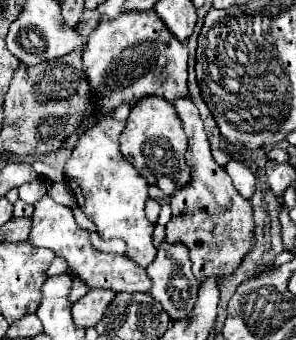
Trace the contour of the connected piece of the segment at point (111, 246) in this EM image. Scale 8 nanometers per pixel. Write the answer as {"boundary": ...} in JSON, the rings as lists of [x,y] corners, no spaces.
{"boundary":[[[95,232],[90,233],[90,235],[93,238],[93,246],[97,246],[97,250],[103,250],[103,252],[119,252],[119,254],[125,254],[127,252],[127,244],[121,238],[117,238],[117,240],[103,240]]]}

